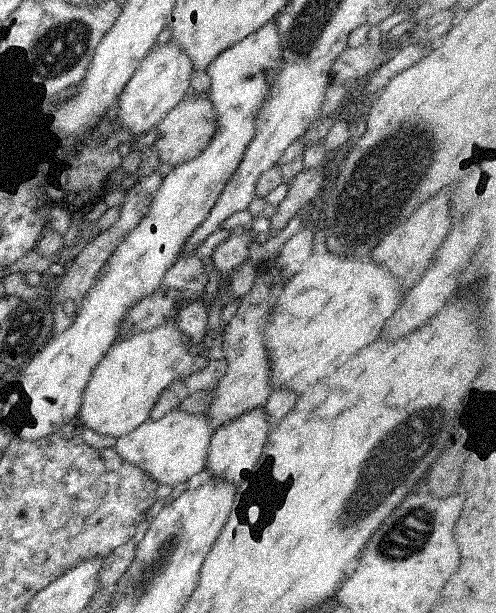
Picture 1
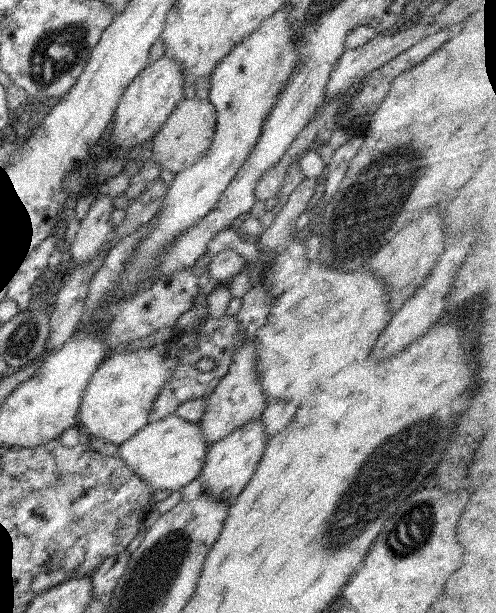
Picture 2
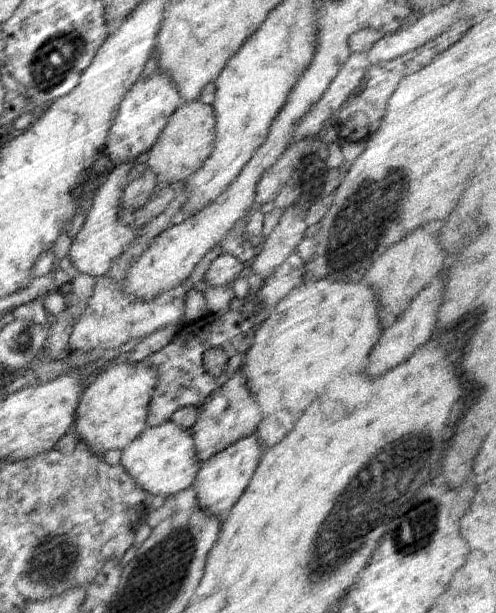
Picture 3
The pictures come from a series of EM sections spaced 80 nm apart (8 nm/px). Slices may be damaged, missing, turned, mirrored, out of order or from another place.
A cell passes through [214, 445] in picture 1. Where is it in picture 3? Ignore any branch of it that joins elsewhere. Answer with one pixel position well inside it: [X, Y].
[219, 484]

